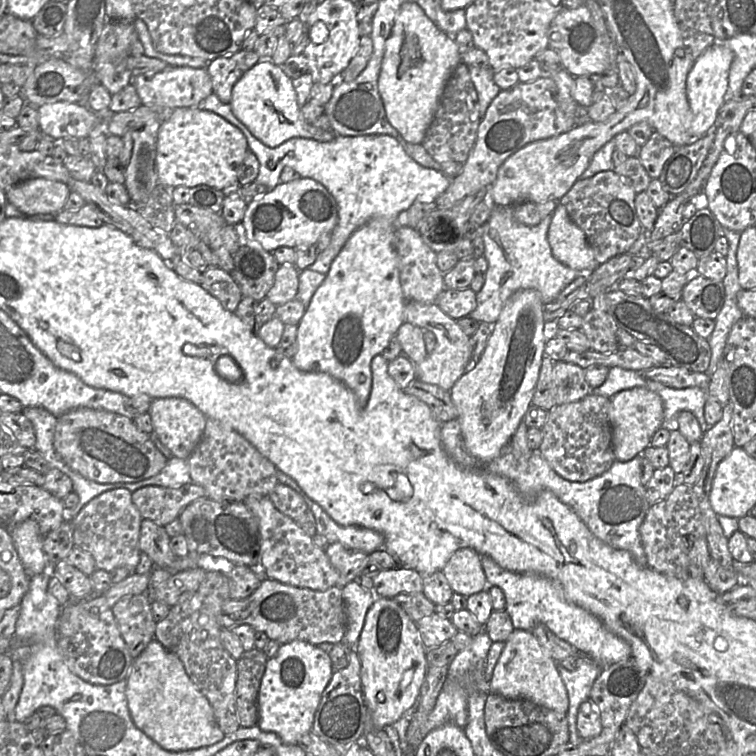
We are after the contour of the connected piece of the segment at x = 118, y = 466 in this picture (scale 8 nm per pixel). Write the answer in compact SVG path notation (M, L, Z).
M77 408L58 417L54 447L71 469L101 484L139 482L157 475L167 463L150 433L141 431L133 419L106 410Z

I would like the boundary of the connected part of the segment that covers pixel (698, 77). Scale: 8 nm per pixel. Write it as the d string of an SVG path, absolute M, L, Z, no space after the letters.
M716 41L695 60L686 80L686 94L692 111L691 135L703 137L715 124L719 110L728 99L729 70L733 61L732 50L723 42Z

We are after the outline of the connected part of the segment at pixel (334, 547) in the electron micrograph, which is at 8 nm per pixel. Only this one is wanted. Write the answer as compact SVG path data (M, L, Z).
M339 542L329 543L326 554L338 574L337 586L342 588L361 575L369 558L369 554L348 548Z

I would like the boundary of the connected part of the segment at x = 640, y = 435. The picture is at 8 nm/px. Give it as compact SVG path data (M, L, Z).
M635 387L618 392L610 398L608 415L612 428L612 445L616 460L626 462L650 446L654 433L664 423L662 398L646 387Z

